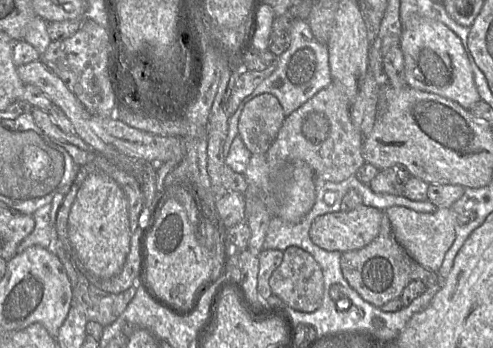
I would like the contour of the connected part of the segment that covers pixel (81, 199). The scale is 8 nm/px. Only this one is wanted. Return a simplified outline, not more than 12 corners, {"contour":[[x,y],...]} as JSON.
{"contour":[[105,173],[81,183],[68,235],[109,279],[130,250],[127,198]]}

